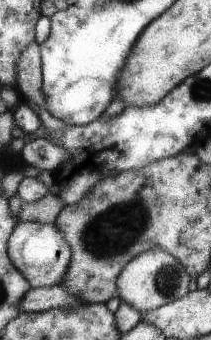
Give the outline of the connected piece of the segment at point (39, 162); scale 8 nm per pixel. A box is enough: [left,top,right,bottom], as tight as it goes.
[21,139,70,173]

